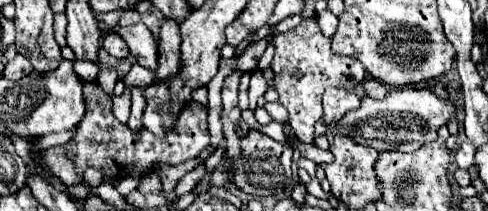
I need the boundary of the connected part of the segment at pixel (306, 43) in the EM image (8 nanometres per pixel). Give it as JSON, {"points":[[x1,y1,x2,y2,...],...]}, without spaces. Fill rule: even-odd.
{"points":[[314,18,302,20,294,30,288,30,288,32,274,36,274,58,272,58,270,68,274,72,272,84,280,94,280,104,286,106,286,110,290,114,290,126,296,132,300,142,312,142,314,140,314,126,322,118,322,94,326,88,336,86,336,88,344,88,344,90,356,90,366,78,366,70,364,70,364,66,360,66,360,62,356,62,356,58,338,56,330,50,330,38,326,38,320,32]]}

